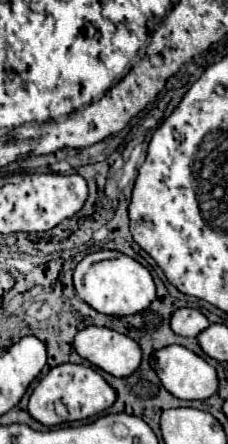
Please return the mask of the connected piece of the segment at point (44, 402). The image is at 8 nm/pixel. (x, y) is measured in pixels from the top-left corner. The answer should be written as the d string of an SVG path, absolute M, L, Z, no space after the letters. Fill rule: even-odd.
M64 363L64 365L58 365L54 369L50 369L50 373L40 379L40 383L34 387L34 391L30 395L28 411L36 421L40 421L46 427L52 427L52 425L64 423L66 419L68 421L82 421L82 419L94 417L94 415L110 409L114 405L116 397L118 397L116 389L110 387L106 383L106 379L98 371L94 371L92 367ZM56 401L62 401L66 405L68 417L60 417L56 413Z

